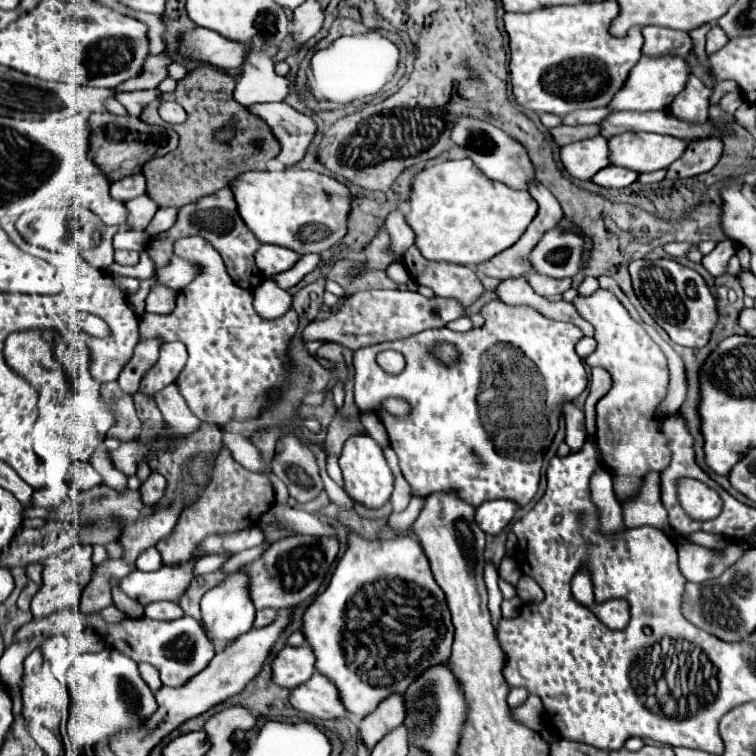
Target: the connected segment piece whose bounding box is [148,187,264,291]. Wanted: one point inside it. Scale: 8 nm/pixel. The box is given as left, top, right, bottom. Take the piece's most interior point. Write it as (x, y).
(215, 218)

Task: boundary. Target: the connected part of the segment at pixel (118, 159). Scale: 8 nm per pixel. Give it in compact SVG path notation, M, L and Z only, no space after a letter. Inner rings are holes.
M94 113L90 117L90 157L106 173L110 181L118 181L130 171L140 171L146 161L158 155L166 155L178 147L174 129L146 125L138 117L118 117L112 113Z

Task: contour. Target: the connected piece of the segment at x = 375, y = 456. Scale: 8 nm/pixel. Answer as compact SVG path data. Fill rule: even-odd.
M368 435L350 437L344 443L344 449L340 455L340 469L342 469L342 479L344 479L344 491L348 493L348 497L352 501L356 501L368 509L380 509L384 503L390 501L394 477L382 455L382 449Z

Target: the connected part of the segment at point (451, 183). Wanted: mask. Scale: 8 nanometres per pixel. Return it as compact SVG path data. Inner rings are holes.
M470 159L462 161L438 161L434 165L426 165L416 173L410 195L410 213L406 223L416 233L416 247L422 251L426 259L432 261L450 261L462 265L478 265L494 257L496 253L512 247L520 235L526 231L530 221L536 217L536 201L526 191L514 191L498 181L486 179L478 167Z

